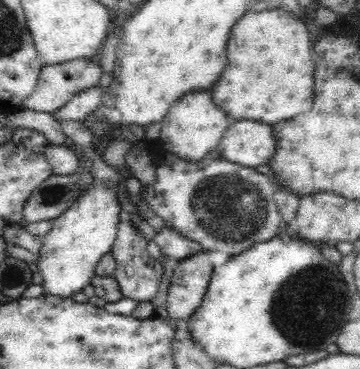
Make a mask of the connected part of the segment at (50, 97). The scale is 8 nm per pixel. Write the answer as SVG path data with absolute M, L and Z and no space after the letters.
M87 59L74 60L59 66L47 66L41 71L37 85L23 106L49 114L63 109L82 89L98 84L102 67Z

